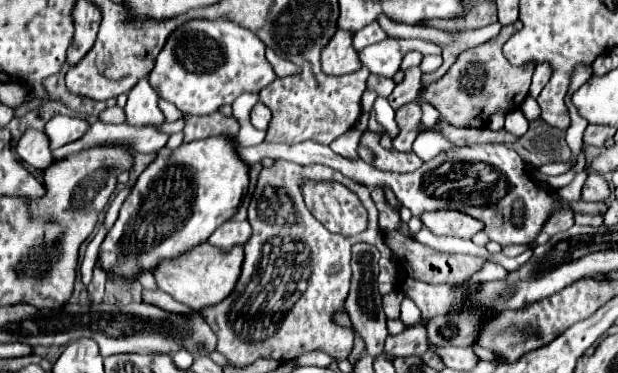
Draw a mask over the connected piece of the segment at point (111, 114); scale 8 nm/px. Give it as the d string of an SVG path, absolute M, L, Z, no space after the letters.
M115 105L115 107L107 107L107 109L99 115L99 121L103 121L103 123L123 123L123 121L125 121L125 113L123 113L123 109L119 109L117 105Z

